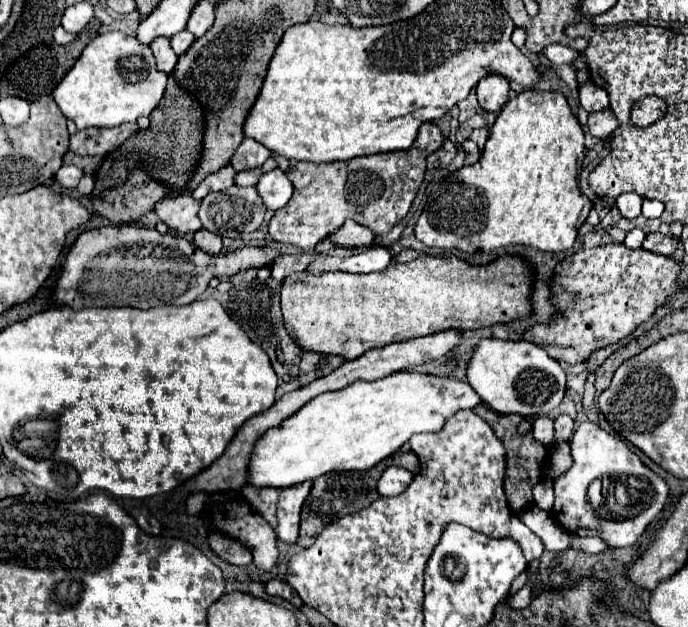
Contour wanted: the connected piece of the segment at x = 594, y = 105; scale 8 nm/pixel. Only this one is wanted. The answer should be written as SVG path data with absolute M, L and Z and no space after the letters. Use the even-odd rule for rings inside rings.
M589 80L579 86L579 100L581 106L583 106L588 113L593 113L595 110L603 110L603 108L609 106L607 92L605 92L603 88L591 84Z

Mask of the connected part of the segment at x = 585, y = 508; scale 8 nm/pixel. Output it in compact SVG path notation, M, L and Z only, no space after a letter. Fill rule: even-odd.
M583 422L571 438L571 456L573 466L569 472L559 476L555 486L555 520L573 534L599 536L613 548L633 546L645 528L657 518L669 498L667 482L647 468L629 446L609 432L605 432L599 424ZM599 478L603 482L603 506L601 510L591 508L587 488Z

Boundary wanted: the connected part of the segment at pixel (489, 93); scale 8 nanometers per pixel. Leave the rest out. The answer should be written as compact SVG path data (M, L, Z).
M497 74L487 76L477 84L477 98L485 112L499 112L509 100L509 82Z

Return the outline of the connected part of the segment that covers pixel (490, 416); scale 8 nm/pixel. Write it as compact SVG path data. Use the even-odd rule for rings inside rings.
M479 404L473 410L477 416L481 416L483 420L489 422L489 426L495 430L497 438L503 442L505 450L507 450L507 476L505 476L505 494L507 494L507 502L509 508L513 510L513 514L519 514L523 508L533 504L533 486L545 480L547 474L547 462L549 462L549 448L545 444L541 444L539 440L533 438L533 432L529 430L527 434L519 434L517 428L523 420L533 422L533 418L525 418L519 414L507 414L507 416L499 416L497 412L489 410L485 404ZM541 468L541 472L539 472Z

